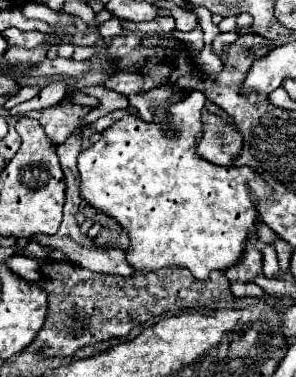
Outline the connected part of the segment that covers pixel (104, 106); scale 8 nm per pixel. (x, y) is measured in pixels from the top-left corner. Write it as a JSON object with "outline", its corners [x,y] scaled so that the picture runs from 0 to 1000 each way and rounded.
{"outline":[[[301,228],[301,233],[274,233],[274,239],[307,249],[307,255],[321,255],[334,265],[334,281],[314,286],[314,297],[294,302],[294,313],[287,313],[294,329],[314,329],[334,308],[355,308],[355,302],[368,302],[382,292],[436,286],[436,265],[429,265],[422,249],[402,249],[389,239],[355,233],[355,228]]]}

